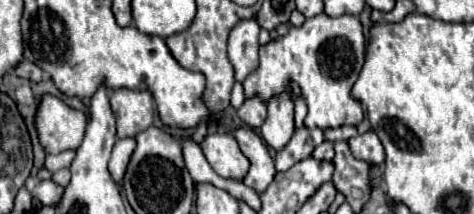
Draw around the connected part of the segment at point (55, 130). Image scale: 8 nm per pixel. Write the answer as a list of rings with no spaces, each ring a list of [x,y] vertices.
[[[41,95],[35,111],[35,129],[45,153],[77,149],[85,133],[85,115],[55,95]]]

